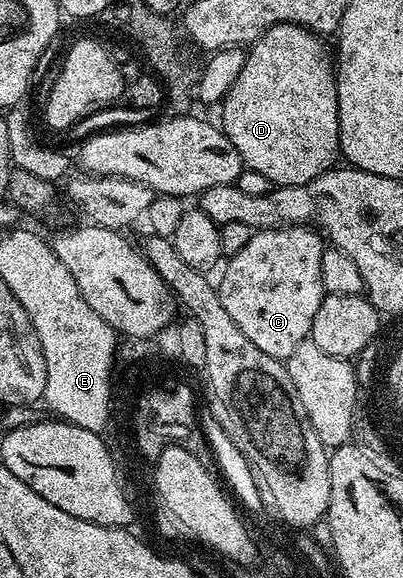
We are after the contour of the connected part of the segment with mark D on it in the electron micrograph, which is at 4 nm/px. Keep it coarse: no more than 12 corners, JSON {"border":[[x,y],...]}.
{"border":[[268,28],[219,105],[245,168],[299,186],[338,163],[331,48]]}

